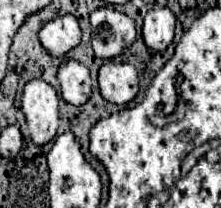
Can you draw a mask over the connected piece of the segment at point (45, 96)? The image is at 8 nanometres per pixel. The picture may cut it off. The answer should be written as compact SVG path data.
M43 79L27 81L21 95L21 109L35 145L45 145L57 135L59 97L49 83Z

